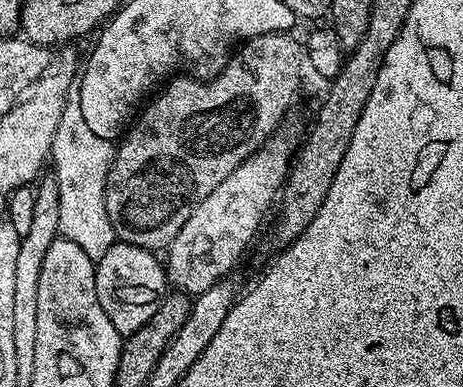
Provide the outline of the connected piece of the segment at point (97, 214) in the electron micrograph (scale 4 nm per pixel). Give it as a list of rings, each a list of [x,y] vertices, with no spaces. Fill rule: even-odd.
[[[72,84],[67,93],[65,112],[61,112],[57,133],[53,136],[49,158],[53,166],[55,162],[53,177],[61,198],[59,233],[73,240],[73,244],[77,244],[77,248],[81,248],[81,252],[94,263],[99,262],[117,241],[105,208],[105,188],[115,151],[112,139],[97,136],[89,129],[85,115],[81,113],[81,92],[78,85]]]

